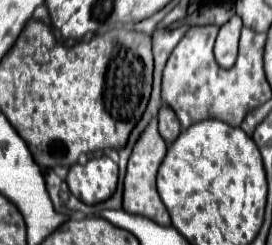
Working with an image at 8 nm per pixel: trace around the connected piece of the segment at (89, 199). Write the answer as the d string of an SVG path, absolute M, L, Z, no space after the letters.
M109 156L91 158L85 166L75 164L69 170L67 184L81 202L99 204L111 198L117 188L117 164Z

